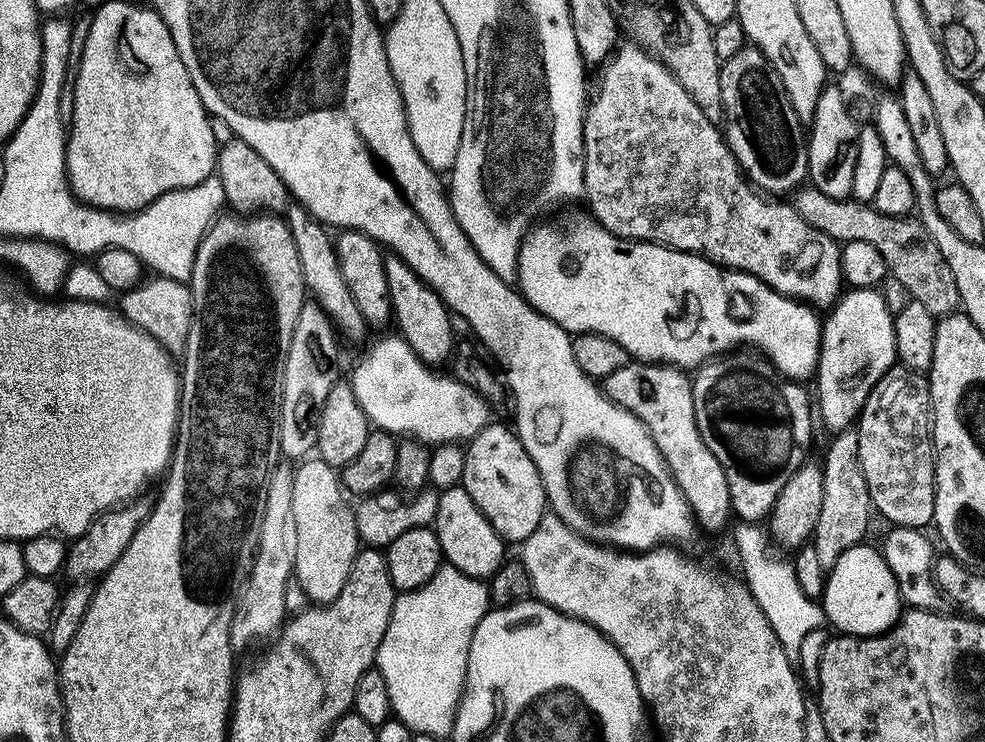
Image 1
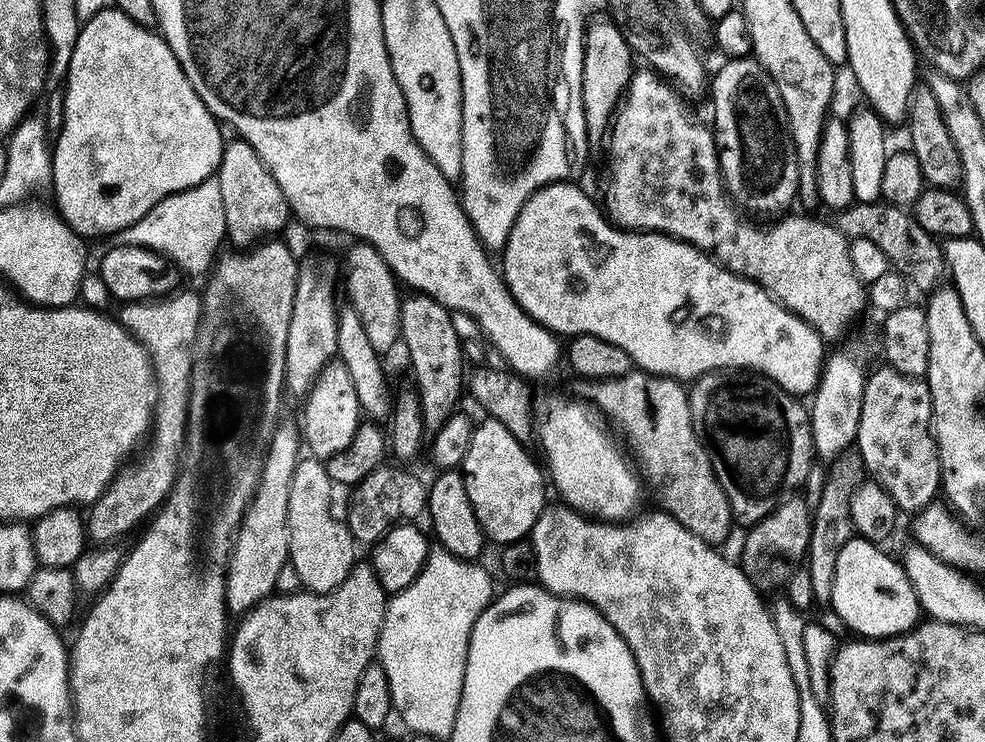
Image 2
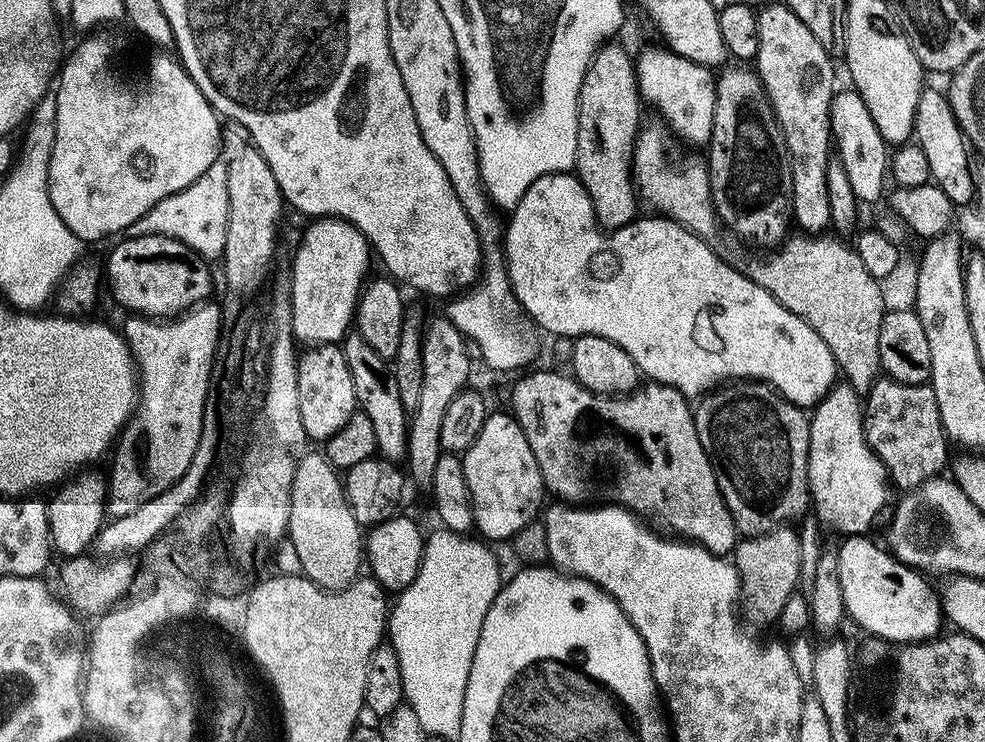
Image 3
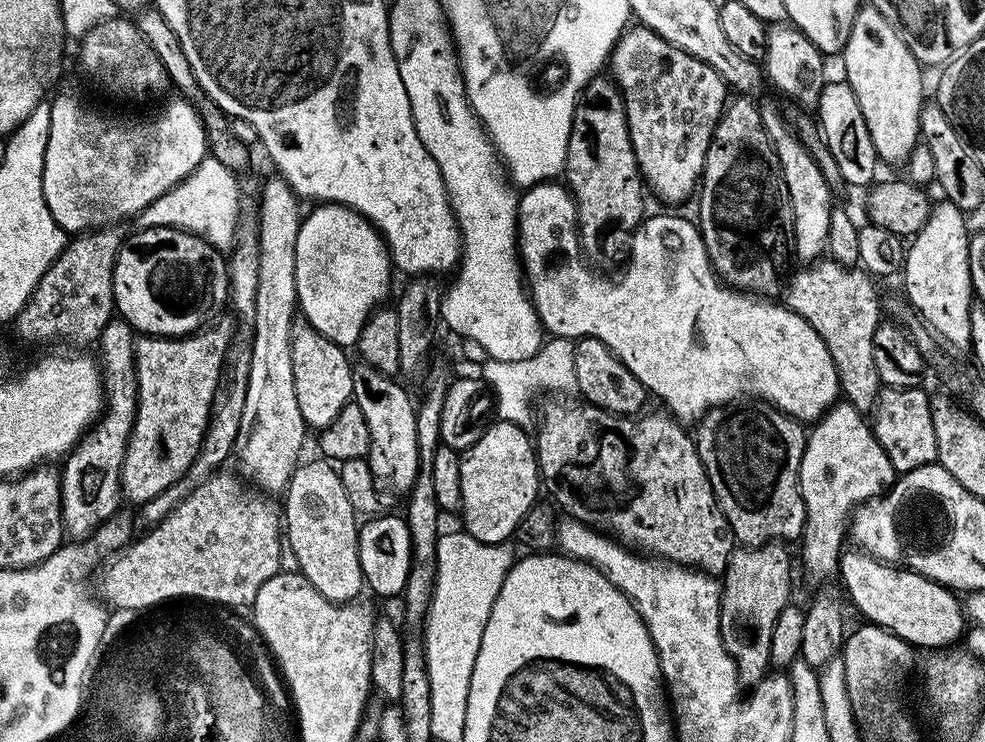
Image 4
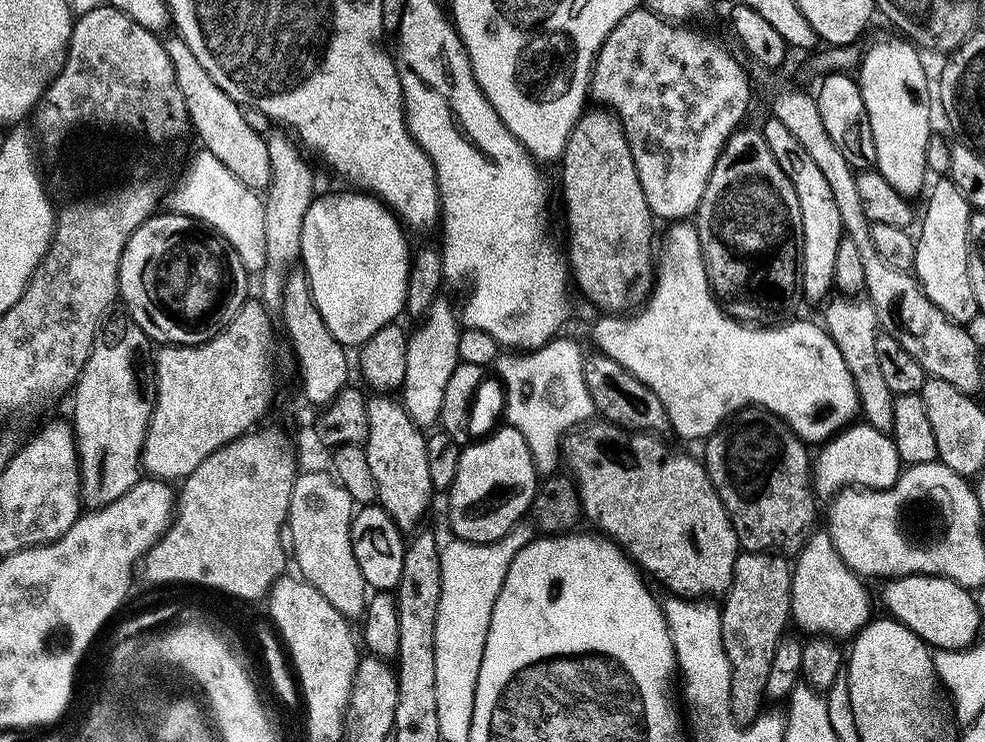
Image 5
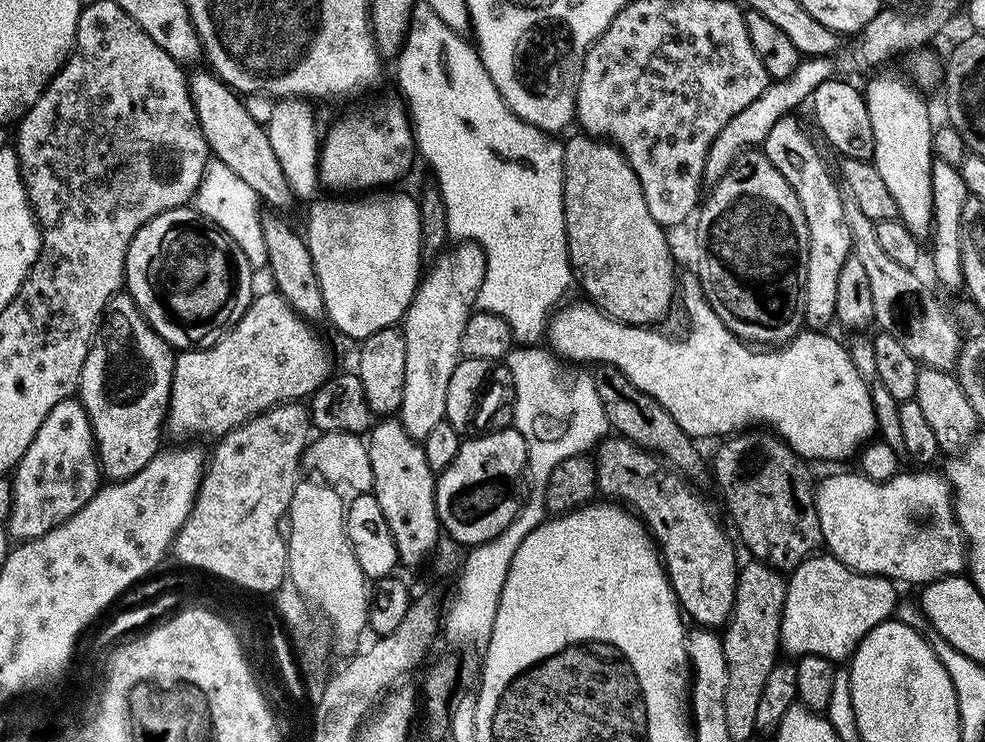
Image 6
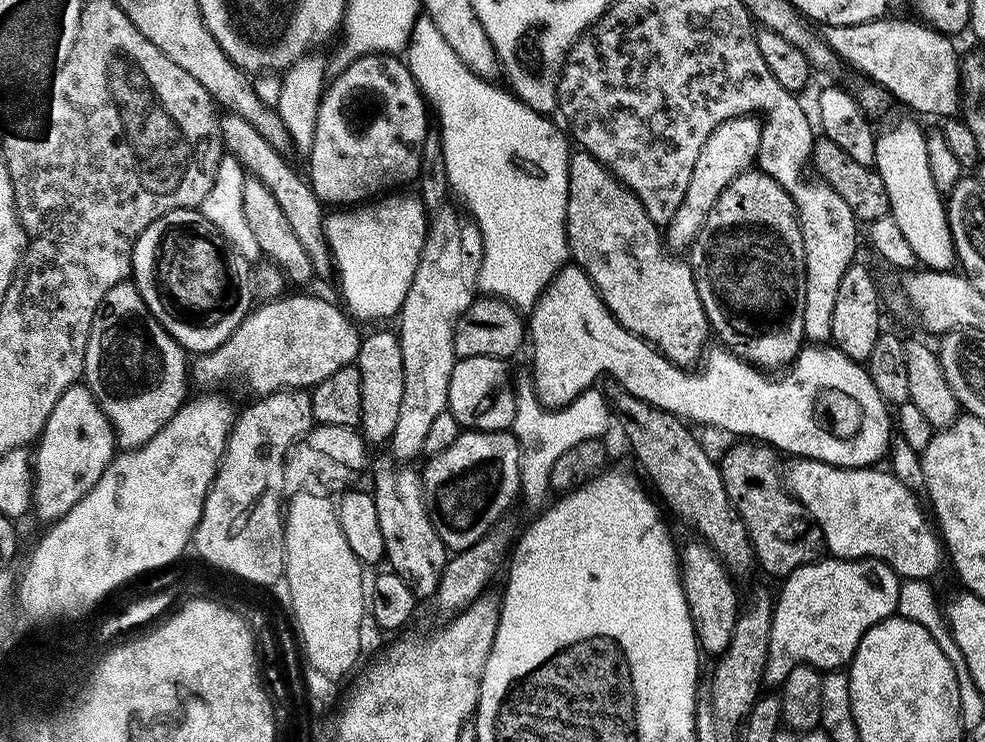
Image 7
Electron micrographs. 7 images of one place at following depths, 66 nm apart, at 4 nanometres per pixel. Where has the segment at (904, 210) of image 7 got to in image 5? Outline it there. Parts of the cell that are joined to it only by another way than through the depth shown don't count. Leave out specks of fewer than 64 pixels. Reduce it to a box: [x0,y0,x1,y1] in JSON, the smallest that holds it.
[858,38,934,198]

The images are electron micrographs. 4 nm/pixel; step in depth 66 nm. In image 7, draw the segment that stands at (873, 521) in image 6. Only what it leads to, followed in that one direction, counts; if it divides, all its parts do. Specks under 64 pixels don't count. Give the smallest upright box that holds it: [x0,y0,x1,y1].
[786,458,946,580]

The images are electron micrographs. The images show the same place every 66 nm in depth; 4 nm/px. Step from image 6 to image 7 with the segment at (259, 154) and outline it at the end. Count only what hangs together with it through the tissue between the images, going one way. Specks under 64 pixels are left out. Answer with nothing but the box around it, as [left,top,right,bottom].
[218,114,330,273]

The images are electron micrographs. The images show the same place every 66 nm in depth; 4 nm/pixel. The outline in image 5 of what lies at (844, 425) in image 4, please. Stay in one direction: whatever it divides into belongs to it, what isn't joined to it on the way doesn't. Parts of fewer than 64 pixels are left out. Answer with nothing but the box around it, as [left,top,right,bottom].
[790,422,904,640]

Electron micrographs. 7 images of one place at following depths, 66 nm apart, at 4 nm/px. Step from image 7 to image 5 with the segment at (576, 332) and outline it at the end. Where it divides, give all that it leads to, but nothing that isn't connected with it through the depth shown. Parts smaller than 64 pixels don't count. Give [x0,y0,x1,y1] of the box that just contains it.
[592,222,860,446]

